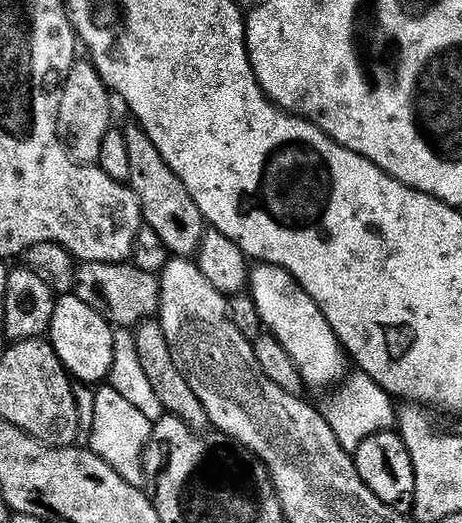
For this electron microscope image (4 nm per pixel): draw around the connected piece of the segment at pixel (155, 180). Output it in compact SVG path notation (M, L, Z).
M141 125L133 126L126 127L124 131L131 169L128 186L140 201L142 222L160 237L160 241L167 247L171 256L197 256L208 228L207 221L200 213L196 201L192 201L192 193L184 189L184 181L180 181L180 177L172 173L168 161L160 157L160 149L152 145L152 137L148 137L148 133Z

